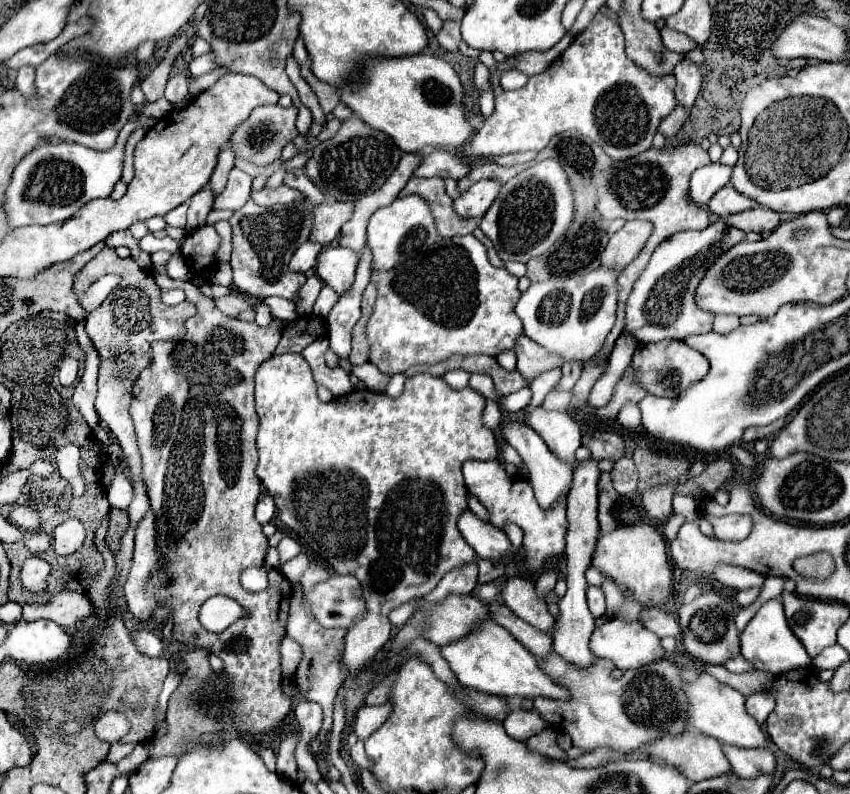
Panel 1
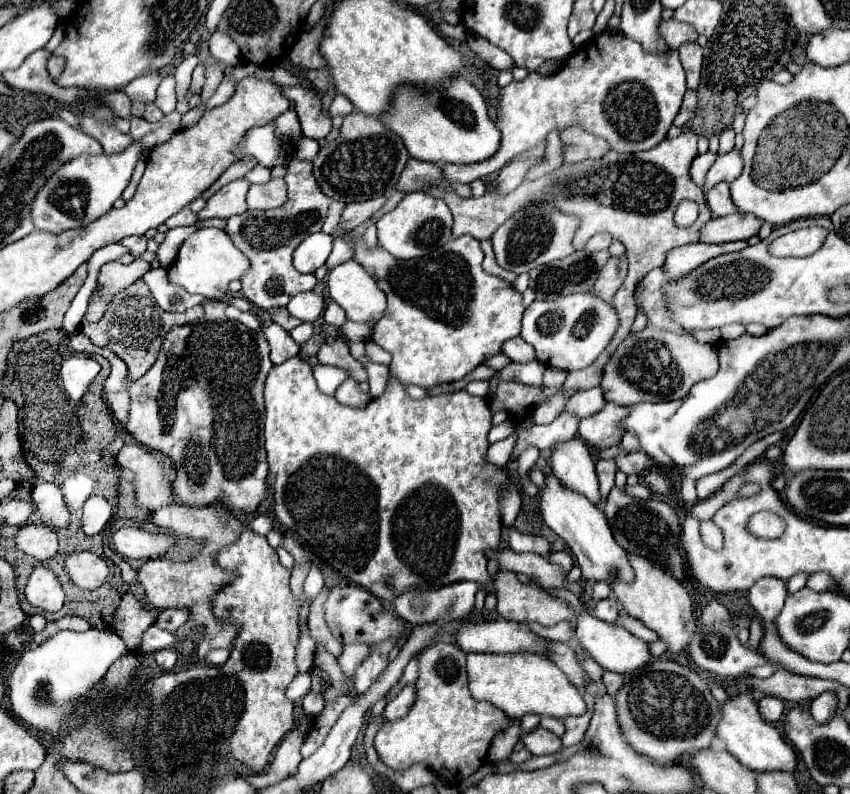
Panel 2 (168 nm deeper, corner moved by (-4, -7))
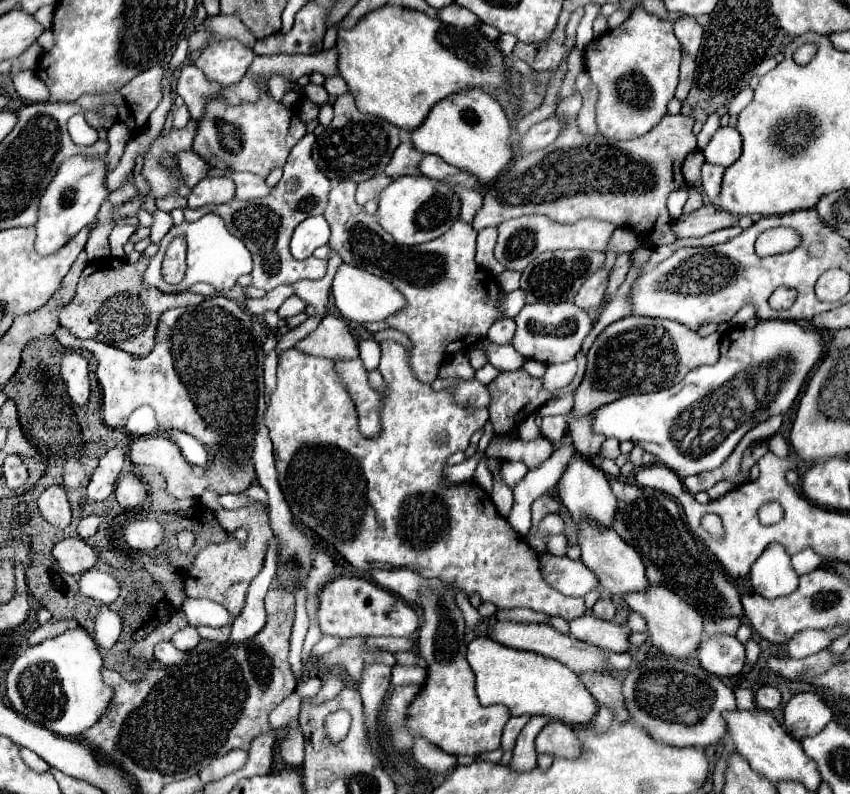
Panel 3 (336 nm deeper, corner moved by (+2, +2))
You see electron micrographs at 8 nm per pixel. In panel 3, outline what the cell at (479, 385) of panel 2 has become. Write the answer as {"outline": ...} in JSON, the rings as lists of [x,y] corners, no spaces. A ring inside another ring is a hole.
{"outline":[[[486,364],[484,368],[476,370],[476,376],[474,376],[474,378],[476,378],[480,384],[488,384],[488,382],[492,382],[498,374],[500,374],[500,372],[498,372],[496,368],[492,368],[490,364]]]}

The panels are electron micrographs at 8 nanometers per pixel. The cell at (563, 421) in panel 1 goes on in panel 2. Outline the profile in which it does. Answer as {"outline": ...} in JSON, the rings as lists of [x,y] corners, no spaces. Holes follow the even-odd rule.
{"outline":[[[574,437],[570,443],[560,443],[552,449],[552,475],[580,495],[584,495],[592,503],[602,503],[598,491],[598,477],[594,469],[594,457],[590,449],[582,443],[582,439]]]}

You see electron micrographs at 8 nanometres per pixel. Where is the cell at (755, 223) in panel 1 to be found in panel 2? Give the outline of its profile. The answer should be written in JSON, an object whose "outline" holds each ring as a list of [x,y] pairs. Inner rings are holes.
{"outline":[[[726,215],[726,217],[712,217],[700,231],[702,243],[726,243],[726,241],[740,241],[750,239],[752,235],[758,235],[758,229],[762,227],[760,219],[754,219],[754,215]]]}

